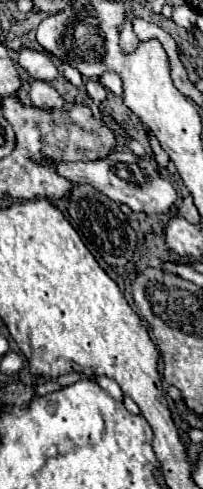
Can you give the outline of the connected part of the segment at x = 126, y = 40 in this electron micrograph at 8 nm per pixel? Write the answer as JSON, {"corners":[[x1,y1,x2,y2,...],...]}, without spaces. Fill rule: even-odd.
{"corners":[[126,21,126,23,122,25,120,47,122,47,122,51,126,51,126,53,130,53,130,51,134,51,134,49,138,47,138,37,136,37,136,33,134,33,130,21]]}

